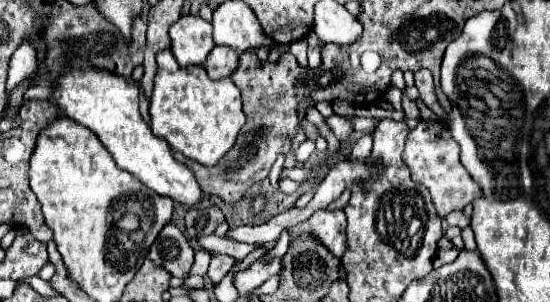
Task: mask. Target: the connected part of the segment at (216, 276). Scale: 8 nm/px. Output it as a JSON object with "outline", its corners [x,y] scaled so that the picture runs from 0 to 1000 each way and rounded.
{"outline":[[[382,834],[382,848],[385,848],[385,861],[382,861],[382,887],[378,887],[378,921],[385,940],[396,940],[422,887],[425,854],[418,854],[411,841],[393,841],[393,834]]]}

